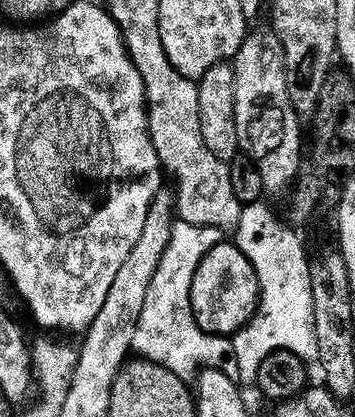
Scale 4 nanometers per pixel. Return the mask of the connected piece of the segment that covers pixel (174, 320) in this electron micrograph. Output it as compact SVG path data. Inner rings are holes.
M192 242L190 246L173 246L170 243L163 254L163 259L159 264L159 270L155 275L145 300L145 304L150 304L150 308L172 308L172 310L168 314L164 314L166 318L160 318L164 324L160 324L160 330L154 336L154 342L156 342L154 350L152 352L142 352L139 357L147 362L156 363L158 366L168 368L169 371L185 382L193 381L197 377L197 374L203 368L207 367L220 370L232 380L239 381L240 378L233 341L225 335L205 333L198 324L198 319L194 314L194 306L191 304L191 288L194 286L194 280L198 274L199 266L215 246L215 242L210 242L210 244L208 242L202 242L202 244ZM196 246L202 246L202 248L198 248L200 250L200 256L196 256L196 260L194 260L194 256L188 256L188 252L196 250ZM174 252L180 252L180 254L174 256ZM190 258L192 258L192 270L188 270ZM167 270L170 270L170 272L180 270L182 272L180 278L186 276L184 282L182 280L178 282L180 286L186 286L186 296L184 298L178 294L178 300L176 300L176 296L172 296L172 292L168 292L170 300L168 302L164 300L166 288L170 286L170 276L168 276Z

